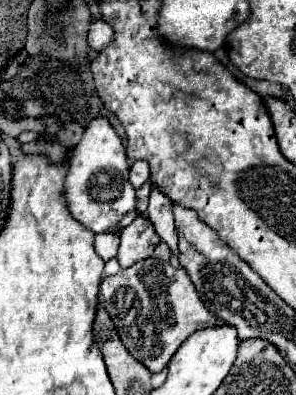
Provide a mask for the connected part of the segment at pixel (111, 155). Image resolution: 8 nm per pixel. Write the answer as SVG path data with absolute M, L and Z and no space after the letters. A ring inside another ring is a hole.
M105 117L93 119L83 139L71 151L71 167L65 179L65 199L71 215L93 233L105 233L121 223L129 213L135 213L135 187L129 183L129 163L121 137Z

